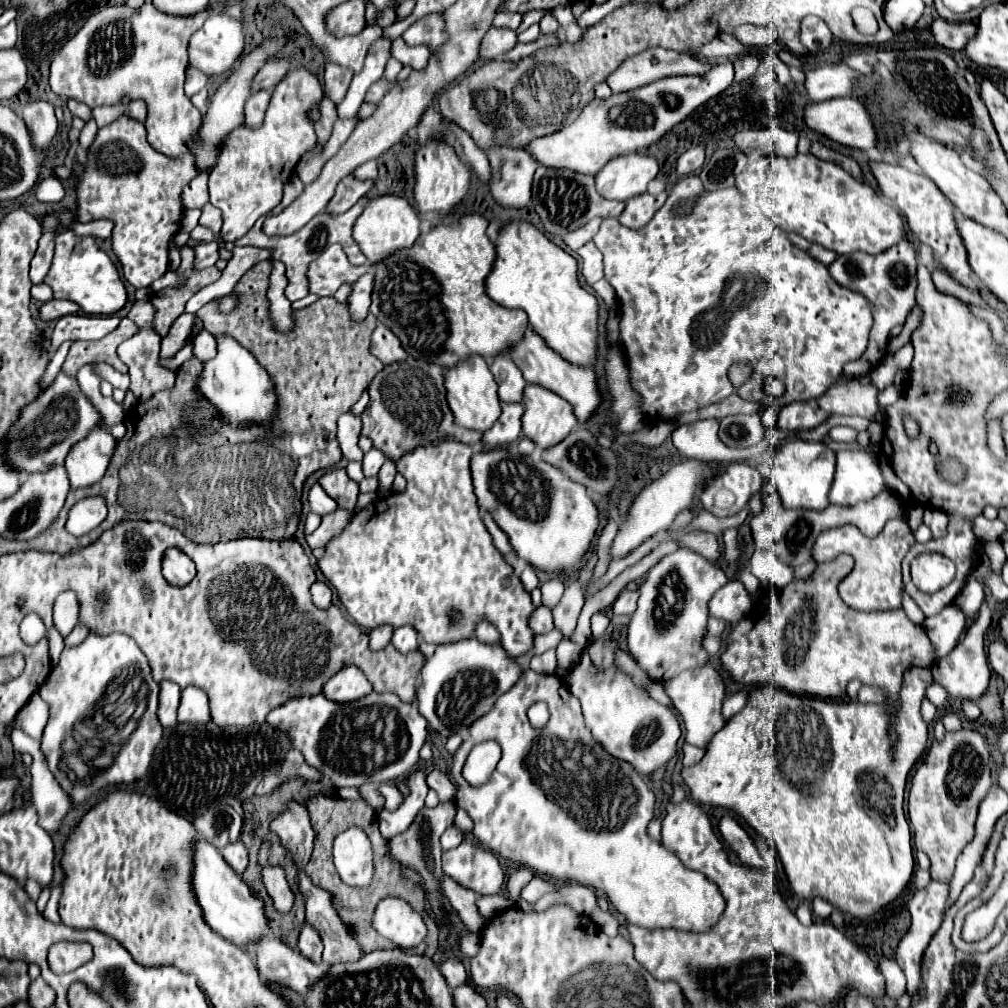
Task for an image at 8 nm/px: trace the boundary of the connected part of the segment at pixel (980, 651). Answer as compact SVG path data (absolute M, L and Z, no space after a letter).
M987 603L981 605L979 609L979 615L973 619L973 623L967 627L965 631L965 637L955 645L955 649L951 651L951 655L947 655L947 659L941 659L939 663L935 663L931 667L931 673L933 673L933 679L937 683L941 683L947 693L955 699L979 699L987 685L989 685L989 679L991 679L991 669L989 669L989 659L987 659L987 653L985 653L985 631L991 623L991 607Z

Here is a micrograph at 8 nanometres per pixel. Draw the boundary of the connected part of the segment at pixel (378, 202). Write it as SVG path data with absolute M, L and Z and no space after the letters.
M379 195L371 199L353 227L353 239L359 243L361 251L371 263L375 263L375 259L385 259L387 255L391 255L391 251L397 251L399 247L409 247L411 243L415 243L419 233L421 231L417 211L403 197L397 195Z

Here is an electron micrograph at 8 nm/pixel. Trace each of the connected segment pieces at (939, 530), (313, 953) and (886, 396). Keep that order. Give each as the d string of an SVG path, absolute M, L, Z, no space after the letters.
M925 507L925 525L933 531L933 539L941 539L943 535L947 535L949 519L945 511L935 509L935 507Z
M305 925L301 929L301 935L299 935L299 951L303 953L303 957L307 957L309 961L315 959L315 961L321 961L321 951L323 951L323 943L319 939L319 933Z
M894 384L888 386L877 395L877 402L880 407L886 408L893 405L900 397L900 391Z

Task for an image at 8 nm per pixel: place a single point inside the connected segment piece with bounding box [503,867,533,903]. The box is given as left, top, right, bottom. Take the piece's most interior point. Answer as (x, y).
(515, 883)

